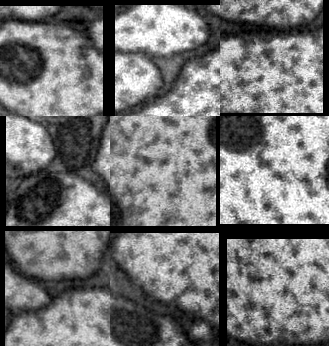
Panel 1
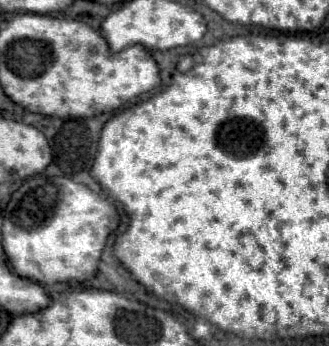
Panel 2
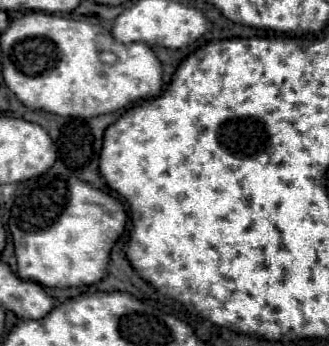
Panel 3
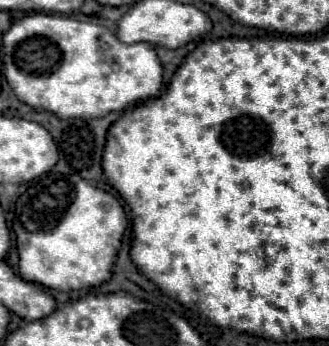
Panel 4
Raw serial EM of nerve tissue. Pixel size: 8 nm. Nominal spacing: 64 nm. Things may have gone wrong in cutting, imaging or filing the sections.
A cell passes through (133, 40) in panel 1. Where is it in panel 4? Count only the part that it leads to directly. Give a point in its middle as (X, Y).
(159, 21)

